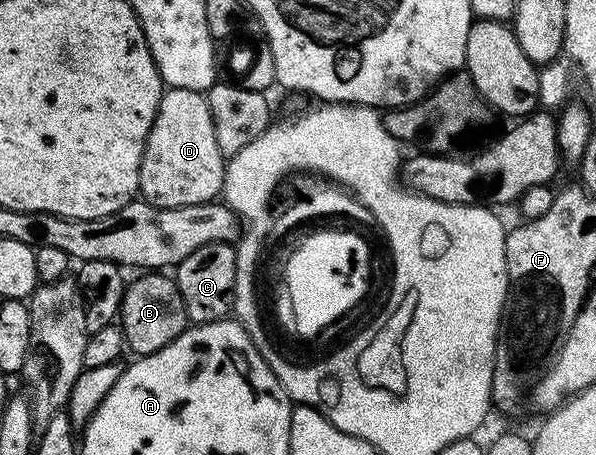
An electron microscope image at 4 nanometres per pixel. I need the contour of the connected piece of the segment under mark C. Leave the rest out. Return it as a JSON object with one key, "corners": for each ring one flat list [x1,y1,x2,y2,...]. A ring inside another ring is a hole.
{"corners":[[210,243,193,249,185,261,174,268,173,278,181,293,185,313,192,324,212,323,226,319,232,314,234,303,234,281,237,276,236,248,230,243]]}

